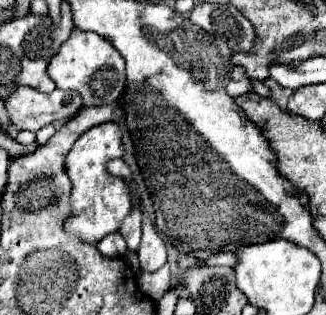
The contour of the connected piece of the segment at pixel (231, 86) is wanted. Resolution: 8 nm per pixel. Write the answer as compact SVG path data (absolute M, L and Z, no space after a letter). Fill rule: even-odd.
M241 78L241 80L231 80L229 84L227 84L227 94L229 96L233 96L233 98L237 98L237 96L243 96L243 94L249 94L249 92L253 92L253 86L251 86L251 80L249 78Z

